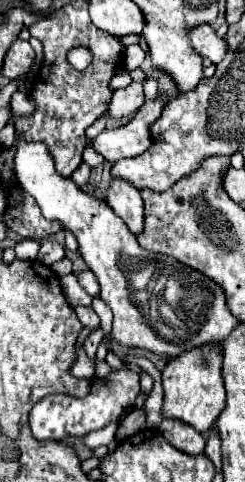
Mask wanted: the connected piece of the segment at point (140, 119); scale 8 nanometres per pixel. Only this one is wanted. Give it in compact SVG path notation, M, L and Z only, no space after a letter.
M160 98L148 100L138 110L138 114L134 116L134 120L130 124L126 124L118 130L104 130L90 142L90 146L112 164L116 160L134 158L134 156L146 152L152 144L150 124L160 118L162 108L164 108L164 100L160 100Z

